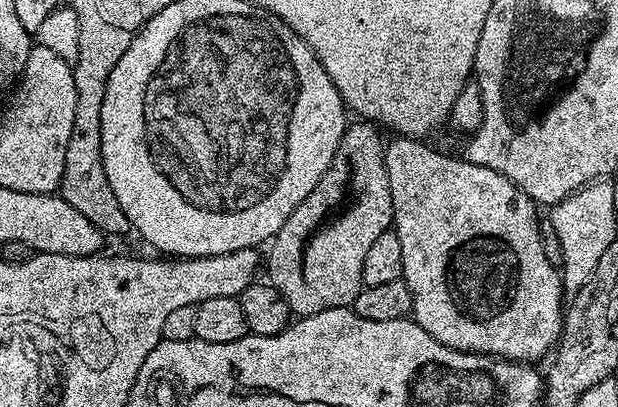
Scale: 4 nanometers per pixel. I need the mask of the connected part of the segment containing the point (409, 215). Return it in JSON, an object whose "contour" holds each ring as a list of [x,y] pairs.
{"contour":[[[394,136],[391,139],[391,142],[389,139],[385,143],[385,148],[386,171],[394,205],[392,228],[400,236],[400,252],[404,256],[402,278],[412,292],[413,321],[418,322],[420,328],[424,328],[424,332],[428,332],[428,336],[440,340],[440,344],[453,350],[463,350],[465,354],[488,354],[495,358],[505,358],[507,362],[525,362],[527,364],[537,363],[537,358],[544,357],[546,353],[549,355],[562,337],[564,291],[559,267],[553,266],[548,260],[548,256],[544,256],[543,238],[539,230],[540,216],[534,211],[536,209],[534,199],[528,197],[516,184],[512,184],[512,180],[508,180],[508,176],[504,176],[500,172],[492,172],[492,168],[472,164],[462,156],[453,158],[450,154],[441,154],[440,151],[426,146],[430,144],[417,138]]]}

